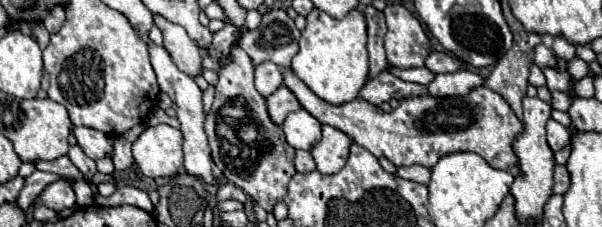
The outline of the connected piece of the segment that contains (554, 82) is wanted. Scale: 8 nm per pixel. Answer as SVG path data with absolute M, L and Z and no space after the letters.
M560 60L556 68L546 68L544 74L546 74L546 80L548 80L546 86L548 86L552 92L554 92L554 90L568 90L568 88L574 86L572 78L566 74L566 62L564 62L564 60Z

